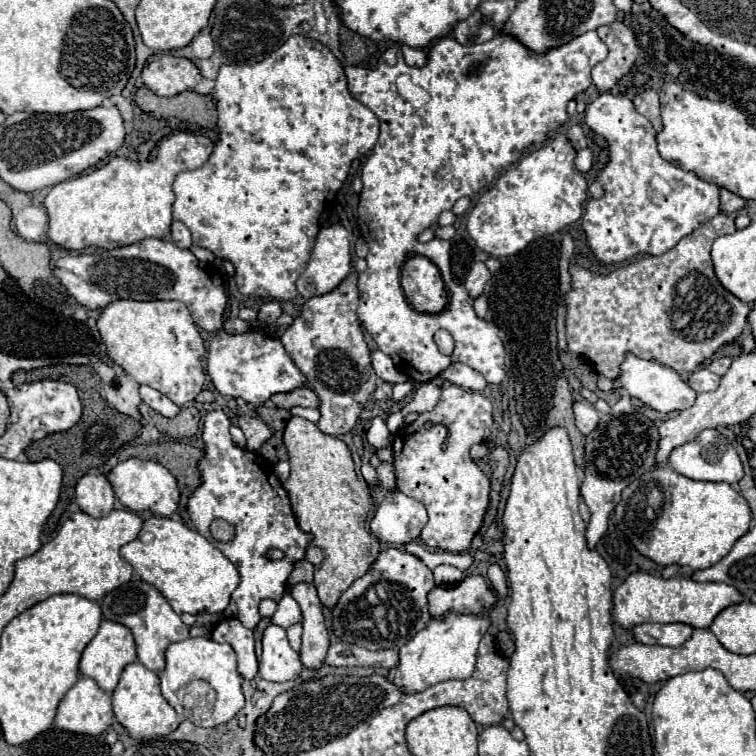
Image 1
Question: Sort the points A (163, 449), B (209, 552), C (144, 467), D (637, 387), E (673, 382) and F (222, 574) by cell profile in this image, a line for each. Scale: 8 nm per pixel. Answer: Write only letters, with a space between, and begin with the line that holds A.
A
B F
C
D E

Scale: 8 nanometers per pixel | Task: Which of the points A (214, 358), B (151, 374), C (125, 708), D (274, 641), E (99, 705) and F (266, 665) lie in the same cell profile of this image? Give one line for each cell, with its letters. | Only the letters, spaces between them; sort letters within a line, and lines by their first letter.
A
B
C
D F
E

